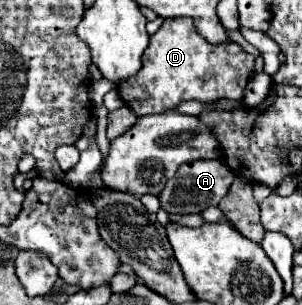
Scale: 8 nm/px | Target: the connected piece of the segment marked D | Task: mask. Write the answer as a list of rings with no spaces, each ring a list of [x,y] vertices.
[[[173,17],[165,19],[161,29],[151,35],[141,71],[119,87],[119,95],[139,117],[175,109],[191,99],[201,103],[213,103],[223,97],[241,99],[243,85],[253,77],[253,69],[255,57],[235,43],[211,45],[195,31],[191,17]]]

